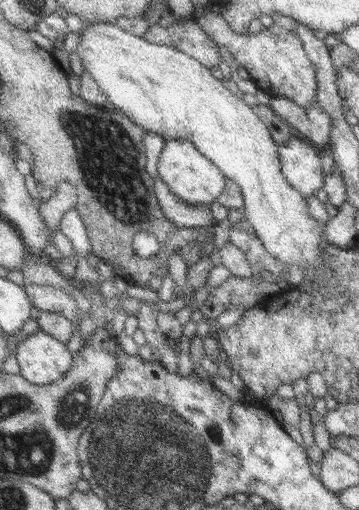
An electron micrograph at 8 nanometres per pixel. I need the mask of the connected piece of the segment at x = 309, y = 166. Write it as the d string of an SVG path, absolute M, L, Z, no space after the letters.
M298 134L284 145L278 144L282 175L292 188L308 197L323 189L326 180L318 149L318 146Z

